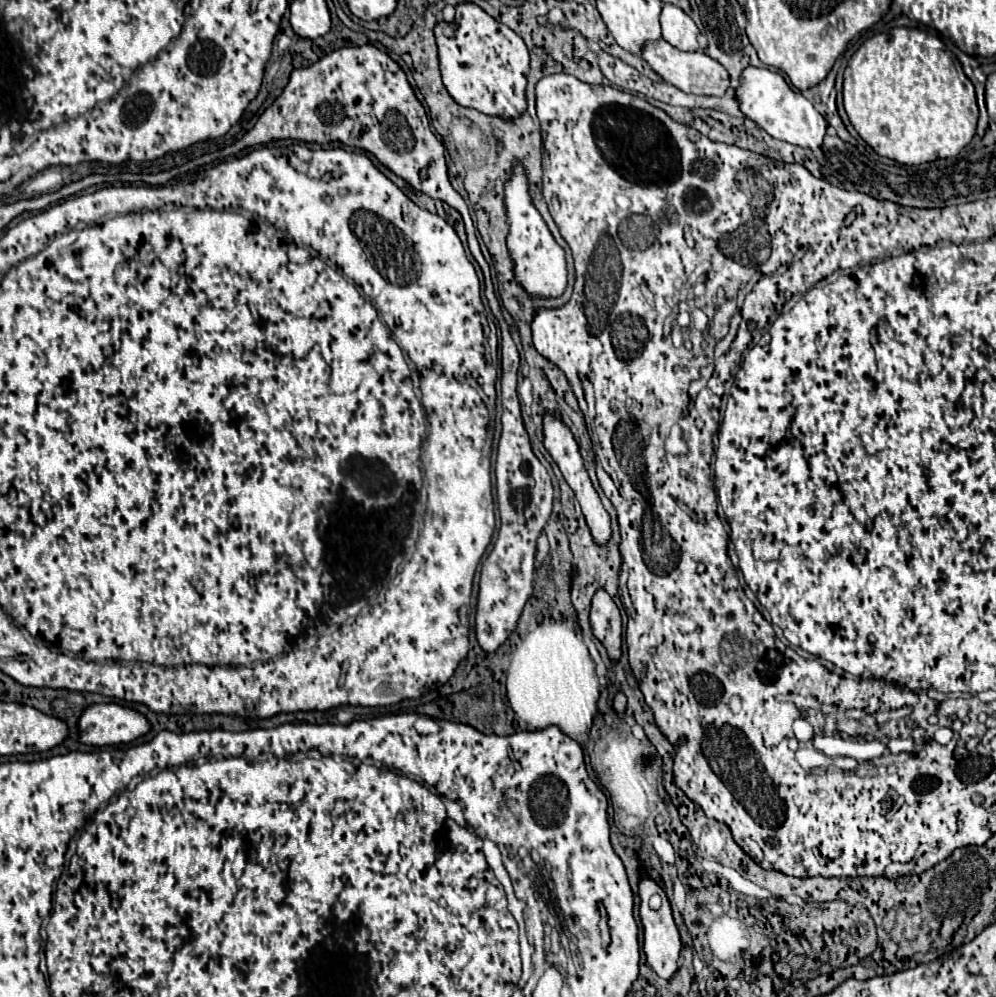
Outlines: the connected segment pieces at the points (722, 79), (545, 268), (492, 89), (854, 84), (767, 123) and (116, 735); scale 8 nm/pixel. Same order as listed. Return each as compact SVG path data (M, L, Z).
M657 40L657 42L647 42L641 56L651 64L651 68L665 82L677 86L683 92L705 94L705 96L723 96L725 90L729 88L729 72L717 60L709 58L703 50L683 52L683 50L677 50L675 46L671 46L669 42L665 42L665 40Z
M523 168L513 170L513 178L505 184L505 206L507 206L507 220L511 226L507 246L511 258L515 260L515 278L523 284L523 288L539 298L561 296L567 286L567 268L565 268L565 252L553 240L545 220L531 204L531 196L527 192L527 178Z
M465 2L457 6L453 22L441 20L435 26L435 38L443 84L459 106L475 108L499 118L519 118L525 114L529 50L519 34L491 18L477 4Z
M891 28L861 44L845 68L843 100L857 134L881 156L901 164L923 164L957 156L975 136L979 118L975 88L959 61L933 34L919 28Z
M747 68L741 76L741 88L737 88L735 94L745 116L755 120L769 136L801 148L819 148L823 144L829 126L827 120L801 92L793 90L779 72L769 68Z
M93 704L79 718L79 740L91 746L129 744L151 730L149 720L121 704Z

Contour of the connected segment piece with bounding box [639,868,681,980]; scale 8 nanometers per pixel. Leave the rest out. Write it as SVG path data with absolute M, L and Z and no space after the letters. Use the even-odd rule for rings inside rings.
M639 868L639 898L641 898L641 904L639 904L639 916L641 916L641 924L643 924L643 950L645 950L645 956L647 956L647 962L649 966L655 970L657 976L661 976L663 980L669 980L673 976L673 972L679 968L677 966L677 958L679 958L679 952L681 952L681 938L679 938L679 930L673 922L673 916L671 916L671 906L669 906L669 900L663 892L663 888L649 878L647 870L645 868ZM653 892L659 892L661 898L663 898L663 906L659 912L653 912L649 908L649 896Z

